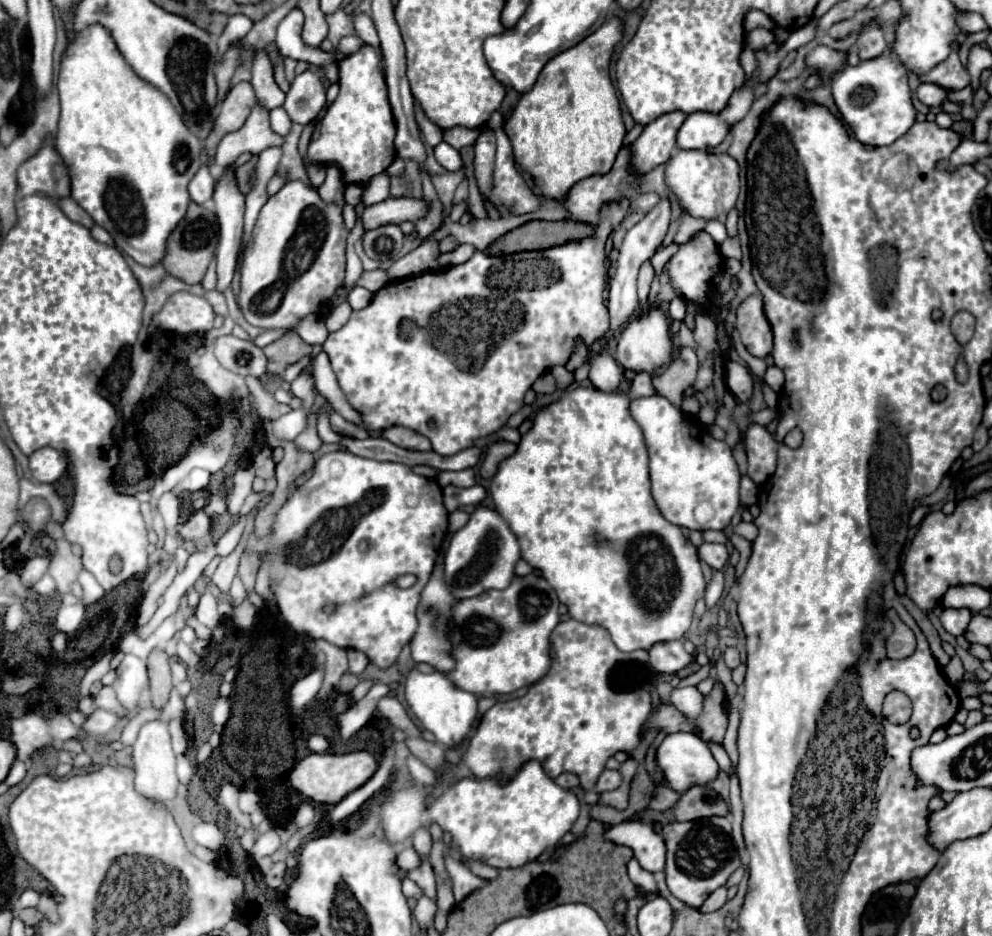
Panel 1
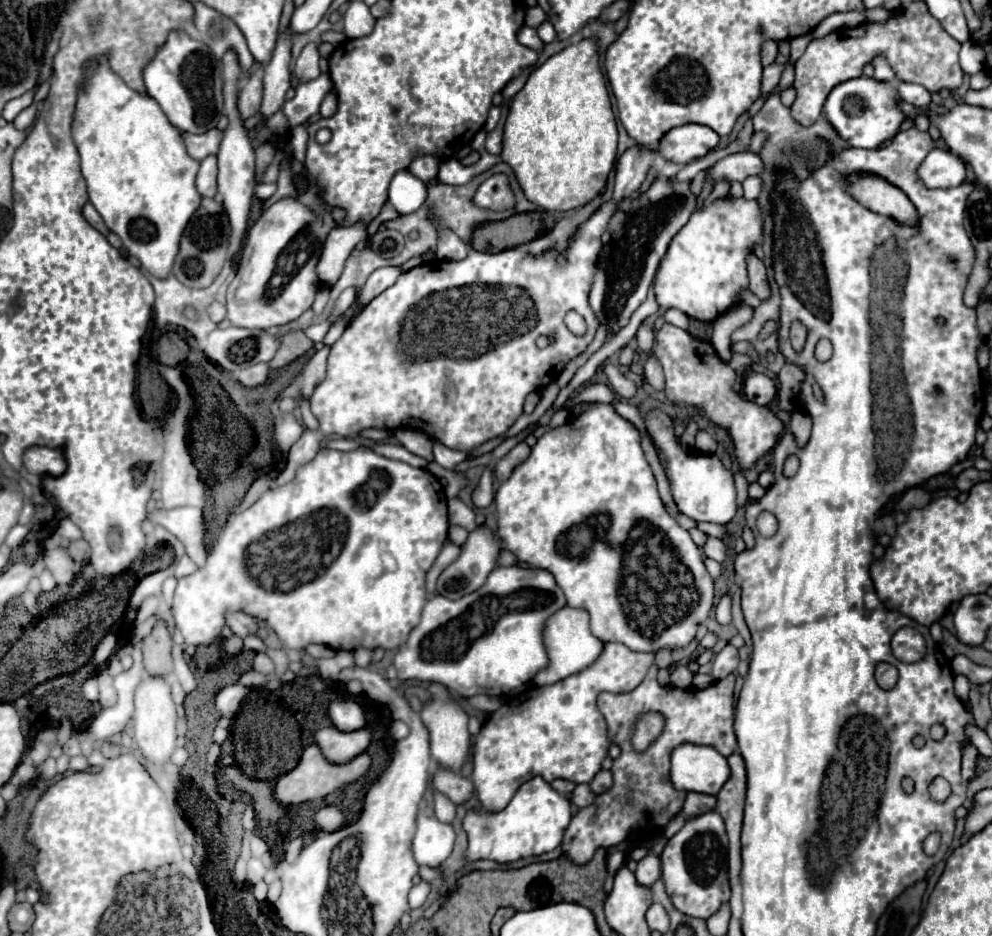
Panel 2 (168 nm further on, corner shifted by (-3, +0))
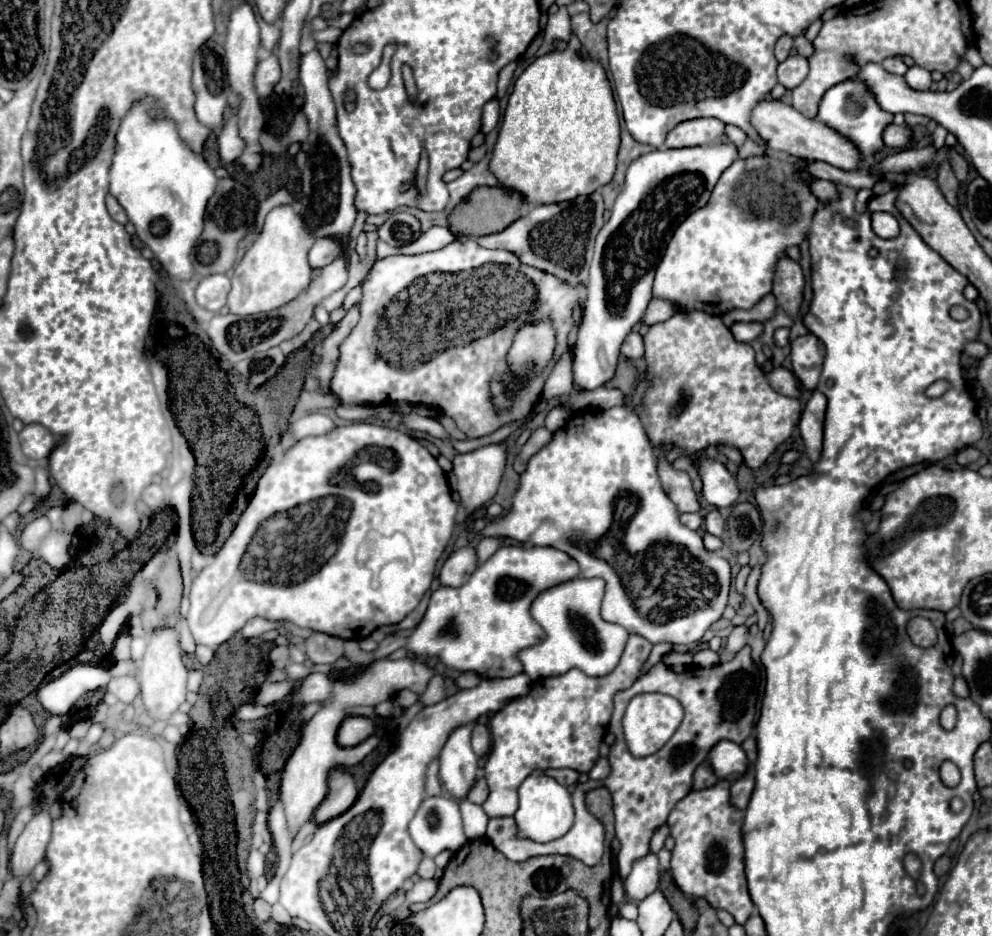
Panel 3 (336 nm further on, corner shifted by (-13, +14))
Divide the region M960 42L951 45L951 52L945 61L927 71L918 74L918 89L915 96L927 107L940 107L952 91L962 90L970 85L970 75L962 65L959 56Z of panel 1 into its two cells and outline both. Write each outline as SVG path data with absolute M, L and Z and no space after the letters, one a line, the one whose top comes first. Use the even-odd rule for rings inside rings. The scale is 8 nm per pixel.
M954 42L951 45L951 52L945 61L938 63L927 71L927 73L918 74L918 83L933 83L946 91L953 92L970 85L970 75L966 66L962 65L959 56L960 42Z
M920 83L918 89L916 89L915 96L923 105L927 107L940 107L941 103L947 99L950 95L949 91L933 85L933 83Z

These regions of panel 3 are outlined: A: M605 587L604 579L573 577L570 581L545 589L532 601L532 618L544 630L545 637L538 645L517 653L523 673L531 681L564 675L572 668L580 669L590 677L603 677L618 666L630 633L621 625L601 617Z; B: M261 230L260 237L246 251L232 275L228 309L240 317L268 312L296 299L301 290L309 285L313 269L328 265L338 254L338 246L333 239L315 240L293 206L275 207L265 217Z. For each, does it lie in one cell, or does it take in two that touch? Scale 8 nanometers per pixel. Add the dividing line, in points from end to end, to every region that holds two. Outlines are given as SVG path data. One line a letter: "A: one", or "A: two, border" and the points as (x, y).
A: one
B: two, border (315, 240), (307, 251), (307, 262), (312, 269)

